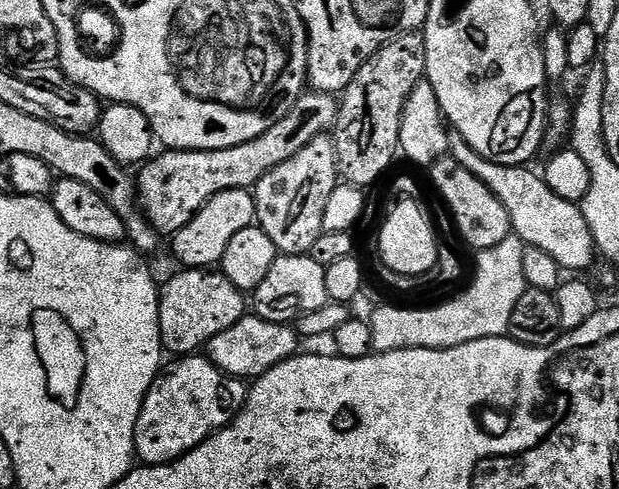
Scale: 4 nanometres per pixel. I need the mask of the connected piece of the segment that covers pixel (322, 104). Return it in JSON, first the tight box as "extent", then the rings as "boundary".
{"extent":[137,90,338,237],"boundary":[[[308,90],[299,96],[297,105],[293,105],[293,109],[289,109],[289,113],[285,113],[285,117],[281,117],[281,121],[277,121],[273,129],[261,133],[261,137],[253,137],[253,141],[245,141],[245,145],[212,151],[167,149],[162,152],[164,155],[156,154],[138,168],[137,202],[143,218],[155,230],[156,235],[174,237],[181,228],[189,225],[191,218],[209,200],[217,197],[217,193],[225,193],[225,189],[245,191],[254,188],[261,177],[281,165],[281,161],[289,161],[289,157],[305,149],[309,141],[330,132],[338,115],[336,96]]]}

